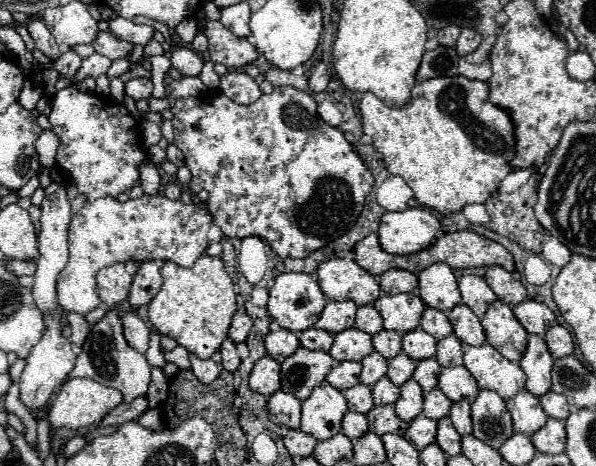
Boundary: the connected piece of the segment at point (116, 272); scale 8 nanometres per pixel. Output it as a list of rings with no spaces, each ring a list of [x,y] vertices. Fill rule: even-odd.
[[[116,262],[106,266],[96,276],[98,282],[98,296],[108,306],[118,306],[128,298],[128,290],[132,284],[132,276],[126,272],[126,266]]]

